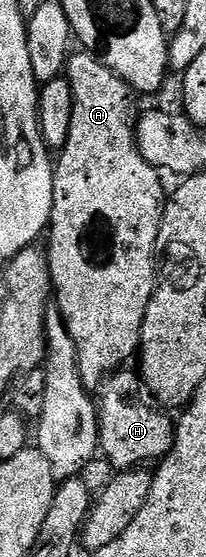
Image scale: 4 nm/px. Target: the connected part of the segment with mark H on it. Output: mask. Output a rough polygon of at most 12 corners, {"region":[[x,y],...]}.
{"region":[[121,368],[98,391],[102,454],[117,471],[163,459],[173,419]]}

